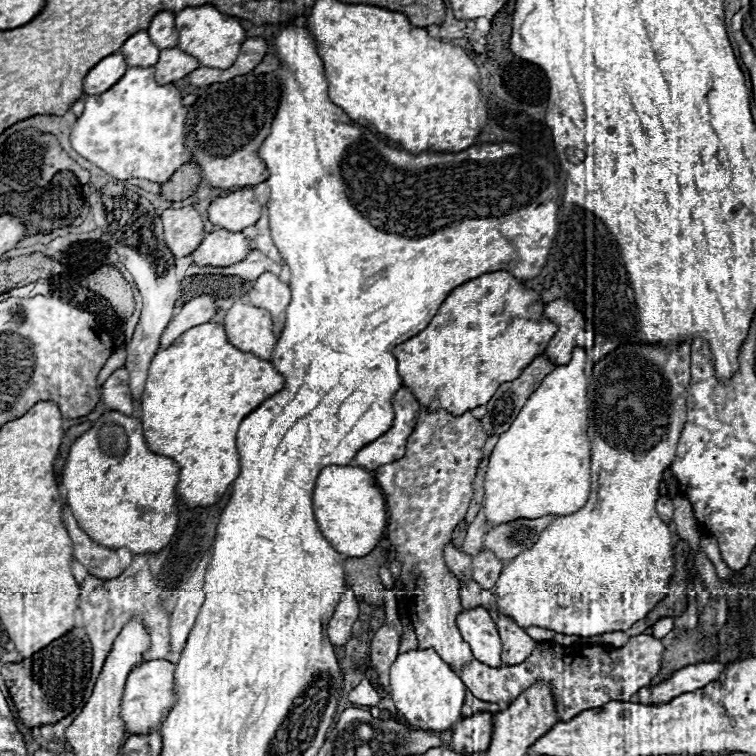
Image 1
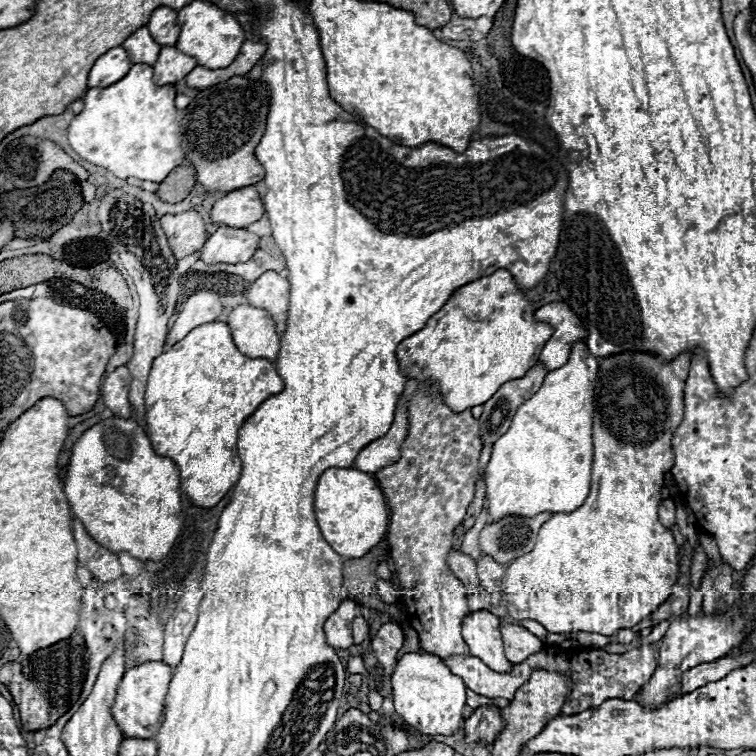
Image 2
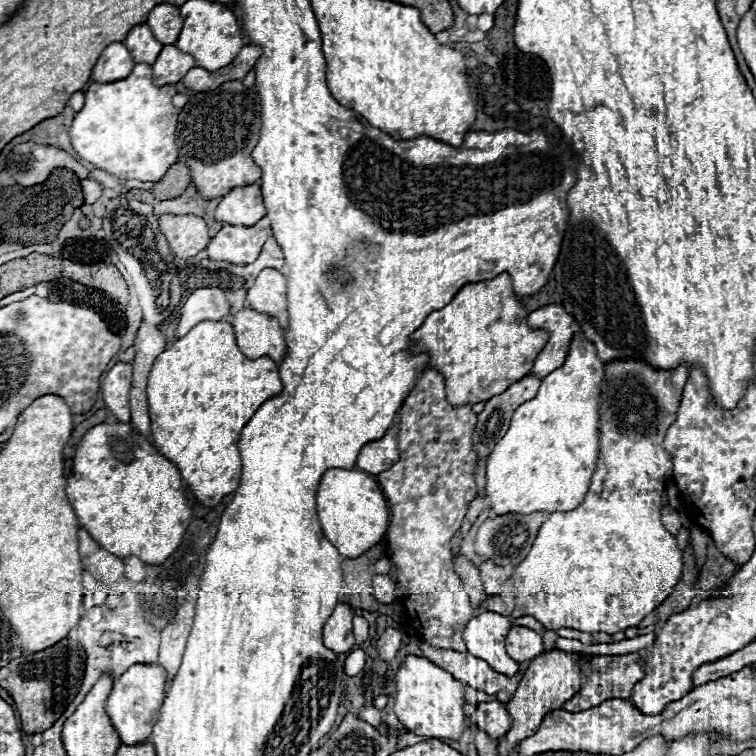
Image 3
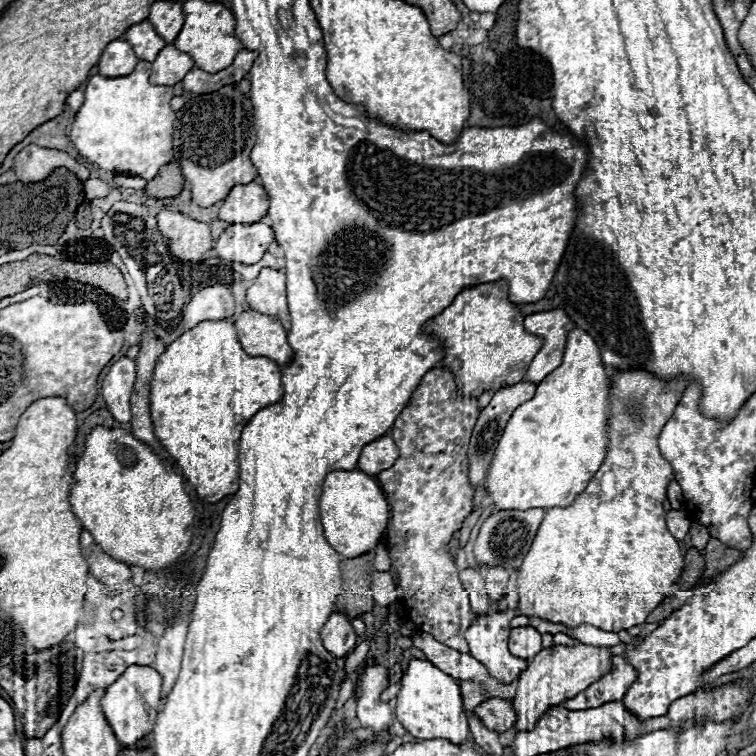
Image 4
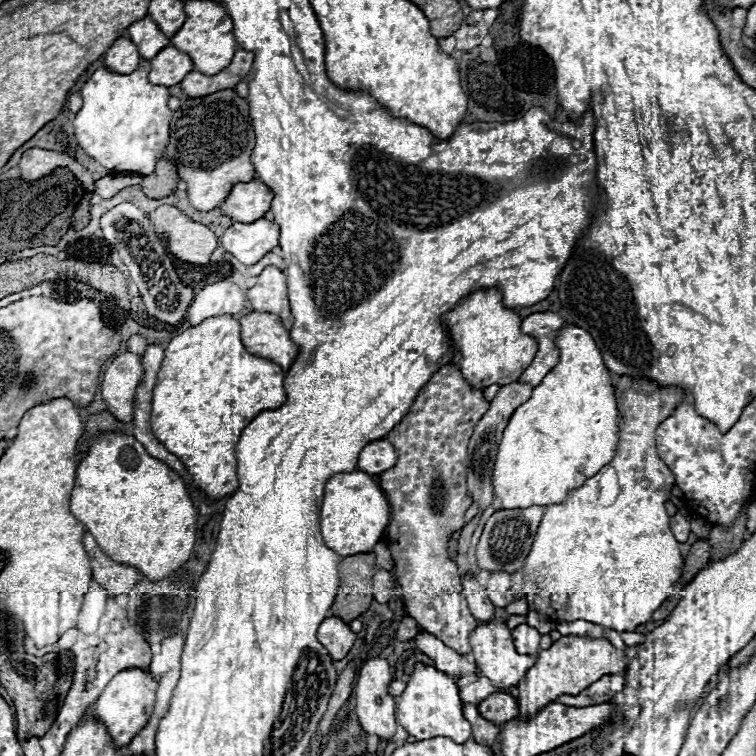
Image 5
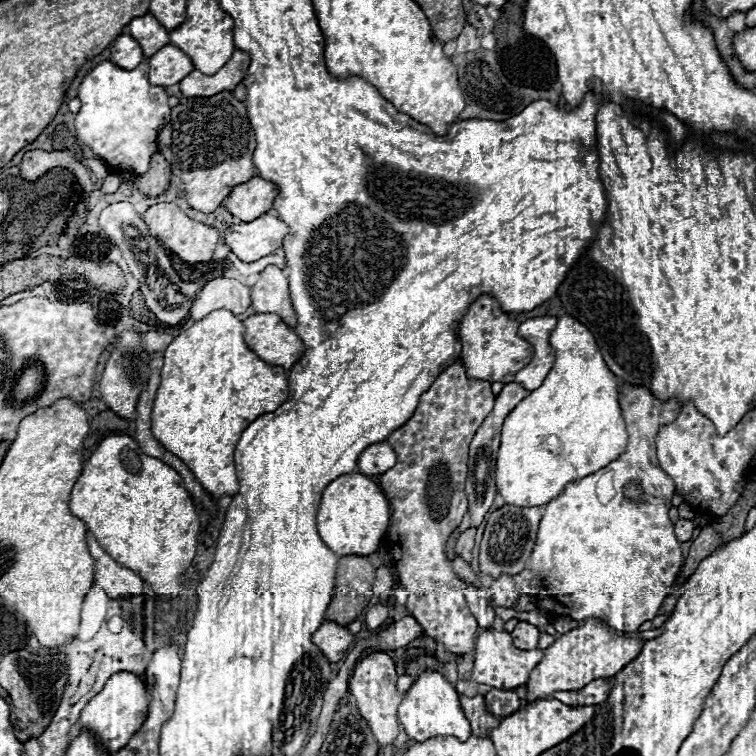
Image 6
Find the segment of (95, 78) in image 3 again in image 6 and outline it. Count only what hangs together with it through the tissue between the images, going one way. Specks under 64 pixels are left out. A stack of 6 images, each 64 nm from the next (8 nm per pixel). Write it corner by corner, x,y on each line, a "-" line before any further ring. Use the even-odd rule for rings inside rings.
118,36
110,48
110,62
122,70
134,70
142,62
142,50
132,36

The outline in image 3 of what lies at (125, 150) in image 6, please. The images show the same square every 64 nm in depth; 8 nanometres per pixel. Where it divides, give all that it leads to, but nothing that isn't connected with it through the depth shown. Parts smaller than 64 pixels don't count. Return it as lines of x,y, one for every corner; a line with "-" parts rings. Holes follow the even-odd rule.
136,64
126,78
116,82
92,82
86,90
86,104
70,126
72,148
82,160
118,176
120,180
162,180
180,156
176,146
178,110
172,106
174,94
176,88
172,84
152,84
150,64

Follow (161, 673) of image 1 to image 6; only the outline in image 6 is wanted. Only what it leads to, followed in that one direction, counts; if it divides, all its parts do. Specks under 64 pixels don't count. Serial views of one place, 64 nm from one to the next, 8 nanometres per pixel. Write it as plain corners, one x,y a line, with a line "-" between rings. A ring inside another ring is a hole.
116,672
104,684
102,692
98,692
98,696
94,696
90,704
86,704
78,720
78,726
88,728
100,740
104,750
114,754
120,748
124,748
130,742
130,738
138,732
138,728
144,724
150,708
150,698
152,698
150,686
146,684
144,676
132,674
132,672

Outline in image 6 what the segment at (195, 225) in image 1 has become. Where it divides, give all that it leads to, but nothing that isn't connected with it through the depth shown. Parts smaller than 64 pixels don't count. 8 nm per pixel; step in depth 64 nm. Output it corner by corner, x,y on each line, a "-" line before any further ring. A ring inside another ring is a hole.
164,202
164,204
156,204
156,206
150,206
146,210
146,214
142,214
142,220
148,224
150,228
150,234
156,236
156,238
162,238
162,242
174,252
178,254
184,262
188,264
200,264
200,262
210,262
212,258
212,252
218,244
218,238
220,238
220,232
216,228
210,228
206,224
200,224
192,218
188,218
176,204
172,202

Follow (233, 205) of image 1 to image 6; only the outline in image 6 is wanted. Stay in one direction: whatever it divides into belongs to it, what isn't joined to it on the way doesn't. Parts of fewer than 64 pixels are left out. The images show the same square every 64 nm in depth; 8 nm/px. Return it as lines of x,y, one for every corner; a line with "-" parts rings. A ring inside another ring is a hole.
254,176
248,182
234,186
234,190
222,202
222,206
238,220
250,222
266,214
272,208
272,202
276,196
278,196
276,184

